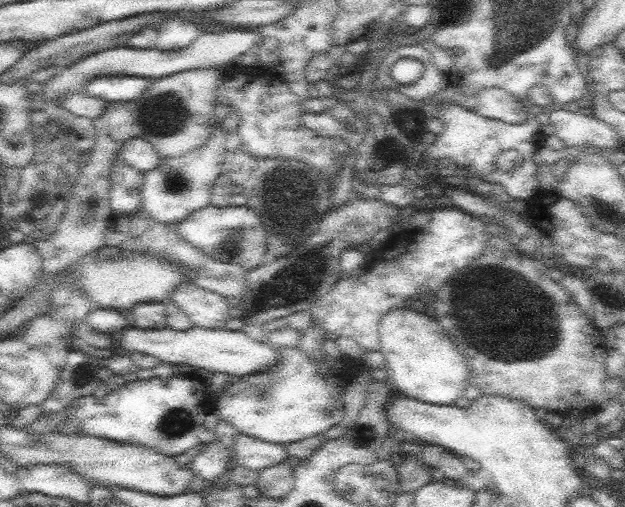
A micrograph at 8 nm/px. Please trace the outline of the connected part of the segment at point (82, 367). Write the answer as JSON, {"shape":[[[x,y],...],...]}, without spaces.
{"shape":[[[72,349],[68,353],[66,364],[63,366],[60,381],[56,384],[52,395],[42,404],[43,414],[50,415],[62,412],[62,410],[70,408],[77,399],[92,395],[104,377],[104,361],[99,360],[94,355]]]}

